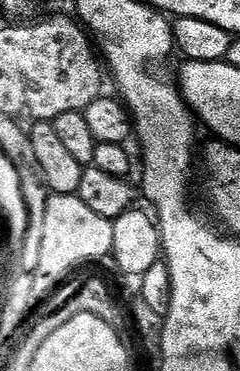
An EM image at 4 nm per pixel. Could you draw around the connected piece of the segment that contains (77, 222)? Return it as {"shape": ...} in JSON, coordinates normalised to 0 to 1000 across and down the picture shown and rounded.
{"shape":[[[321,523],[304,528],[229,528],[200,534],[200,569],[183,577],[183,652],[167,663],[167,706],[138,733],[133,809],[183,806],[288,733],[321,728],[338,712],[375,712],[388,701],[425,701],[467,682],[467,620],[475,596],[417,588],[371,555],[333,544]]]}

